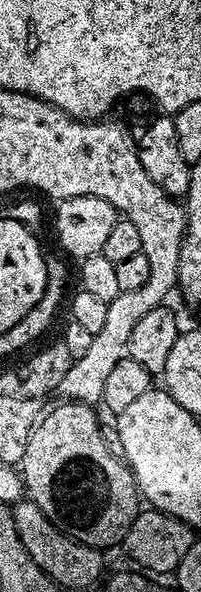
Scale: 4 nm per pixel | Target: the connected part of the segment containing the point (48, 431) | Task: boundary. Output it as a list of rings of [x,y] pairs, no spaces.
[[[70,401],[60,404],[48,415],[46,412],[35,424],[25,445],[23,459],[17,465],[26,498],[39,499],[43,507],[51,507],[51,483],[55,483],[55,475],[59,475],[59,471],[87,475],[87,479],[91,479],[91,487],[99,491],[99,495],[91,495],[91,507],[87,507],[87,511],[95,511],[95,507],[99,507],[99,515],[91,515],[91,523],[87,523],[87,531],[83,531],[83,543],[96,549],[115,547],[129,535],[136,522],[135,510],[141,499],[135,481],[131,478],[130,470],[107,451],[99,419],[95,416],[96,408]]]

